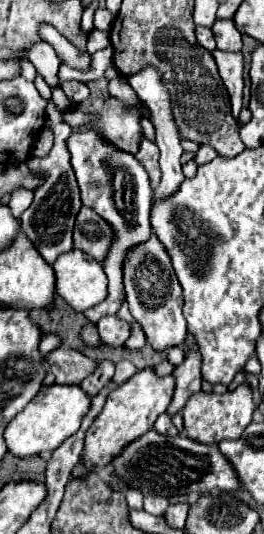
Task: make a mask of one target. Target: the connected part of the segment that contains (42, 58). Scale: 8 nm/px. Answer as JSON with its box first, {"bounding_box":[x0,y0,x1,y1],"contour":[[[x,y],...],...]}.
{"bounding_box":[27,42,61,88],"contour":[[[47,42],[35,44],[35,46],[29,50],[27,58],[29,58],[29,62],[35,66],[37,74],[43,76],[43,80],[47,82],[49,88],[57,88],[57,86],[61,84],[61,80],[59,80],[59,76],[57,76],[61,60],[57,58],[55,50],[53,50]]]}

